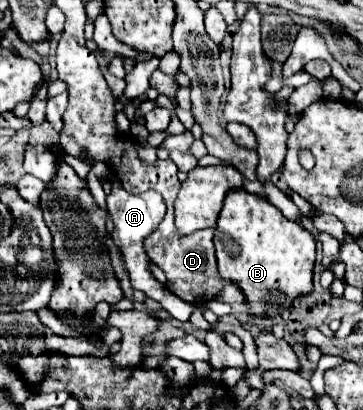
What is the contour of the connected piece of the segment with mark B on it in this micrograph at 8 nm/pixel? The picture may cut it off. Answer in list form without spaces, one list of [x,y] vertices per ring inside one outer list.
[[[232,188],[226,198],[214,232],[218,272],[236,282],[252,306],[252,314],[280,316],[298,296],[312,290],[312,268],[316,244],[308,230],[282,216],[262,194]]]

